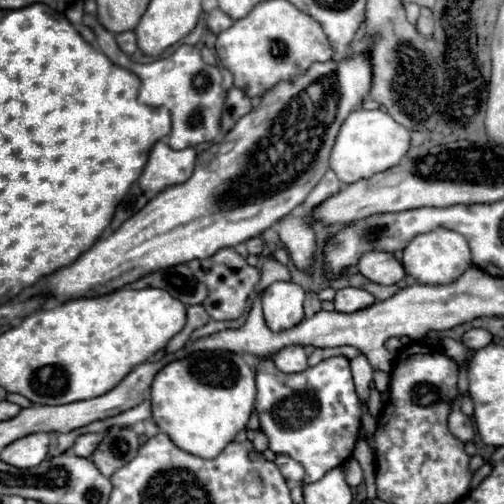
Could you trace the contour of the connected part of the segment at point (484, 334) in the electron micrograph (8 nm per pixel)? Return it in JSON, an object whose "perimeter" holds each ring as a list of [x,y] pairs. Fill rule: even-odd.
{"perimeter":[[[469,329],[469,331],[463,333],[461,341],[463,341],[463,345],[469,347],[471,351],[477,351],[477,349],[481,349],[481,347],[487,347],[487,345],[493,341],[493,337],[491,337],[489,331],[485,331],[485,329]]]}

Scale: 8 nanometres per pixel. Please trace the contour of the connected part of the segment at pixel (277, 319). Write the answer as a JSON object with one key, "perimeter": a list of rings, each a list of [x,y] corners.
{"perimeter":[[[277,281],[263,293],[263,319],[271,331],[285,331],[303,321],[305,291],[293,281]]]}

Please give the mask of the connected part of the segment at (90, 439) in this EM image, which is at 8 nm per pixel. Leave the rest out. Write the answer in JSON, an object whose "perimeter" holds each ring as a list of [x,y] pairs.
{"perimeter":[[[81,435],[75,445],[71,447],[71,451],[75,455],[81,455],[81,457],[91,457],[91,453],[95,451],[97,443],[101,441],[101,435]]]}

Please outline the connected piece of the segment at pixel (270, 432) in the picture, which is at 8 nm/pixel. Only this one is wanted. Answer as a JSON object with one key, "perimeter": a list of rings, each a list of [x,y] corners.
{"perimeter":[[[329,357],[321,361],[315,367],[307,367],[301,373],[283,373],[275,367],[271,359],[261,359],[255,369],[255,383],[257,383],[257,399],[255,399],[255,411],[259,413],[261,431],[269,439],[269,449],[277,455],[289,455],[297,459],[305,467],[305,483],[315,483],[325,475],[325,471],[343,465],[359,439],[359,427],[361,427],[361,409],[359,409],[359,397],[355,393],[349,359],[347,357]]]}

